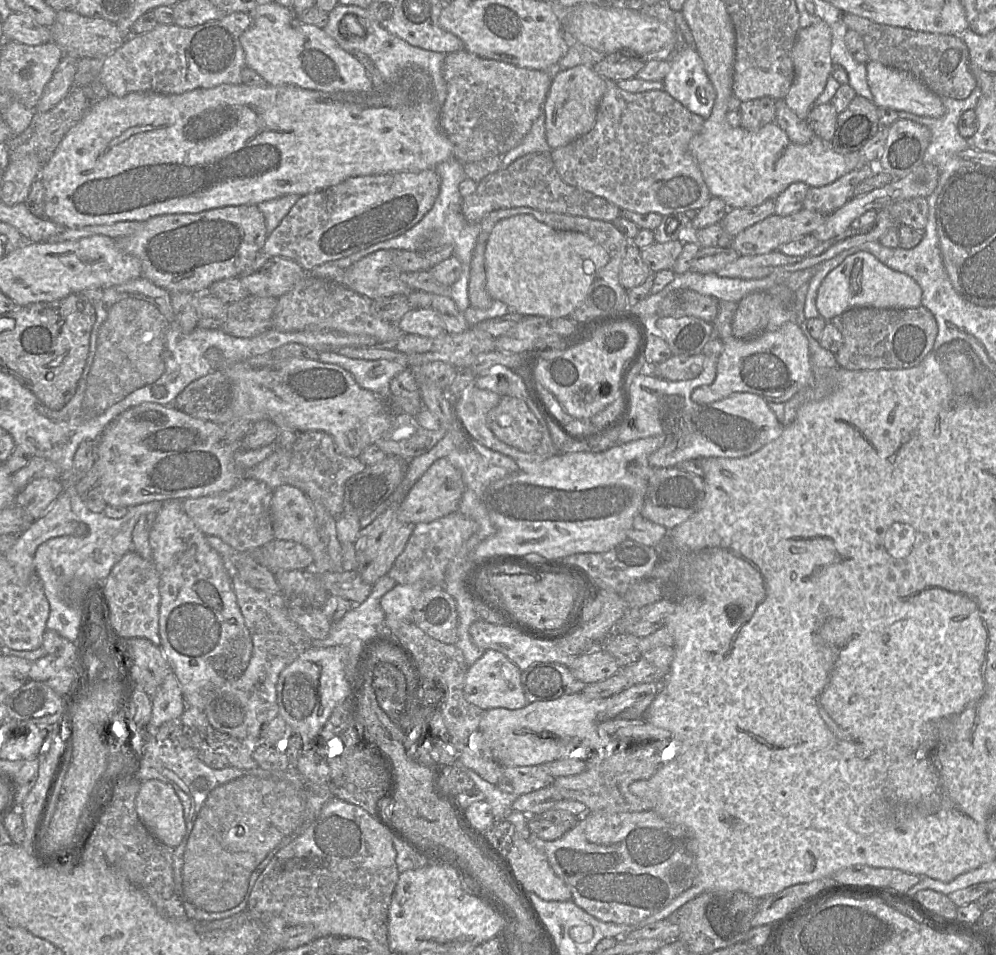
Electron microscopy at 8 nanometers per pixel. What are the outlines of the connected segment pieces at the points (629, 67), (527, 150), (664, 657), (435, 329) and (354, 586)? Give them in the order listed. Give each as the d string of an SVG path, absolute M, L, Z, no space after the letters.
M616 51L592 66L606 81L618 82L634 78L645 66L646 58L628 51Z
M542 112L522 142L502 157L501 169L507 168L513 162L528 154L550 153L551 151L552 148L548 145L545 135L545 114Z
M656 648L647 651L634 663L620 669L630 685L662 680L670 671L674 655L671 650Z
M429 308L413 309L398 322L403 333L435 338L445 333L444 324L434 310Z
M356 570L317 574L329 595L340 596L352 604L362 603L373 588Z

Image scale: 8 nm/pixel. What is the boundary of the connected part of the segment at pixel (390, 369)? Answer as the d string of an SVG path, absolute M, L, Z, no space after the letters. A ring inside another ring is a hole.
M330 350L321 351L318 355L319 361L336 364L349 371L361 388L387 398L391 380L407 368L397 362L351 358Z

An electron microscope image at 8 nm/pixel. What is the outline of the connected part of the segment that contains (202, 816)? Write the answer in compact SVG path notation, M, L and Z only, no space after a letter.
M149 733L145 744L143 744L141 764L135 777L141 782L158 779L171 784L182 803L186 821L186 833L182 841L173 848L174 890L187 916L193 921L213 921L245 912L254 883L272 857L281 848L300 836L317 818L323 806L329 800L335 798L329 787L329 781L325 784L314 783L304 777L297 768L289 767L284 771L268 771L260 767L253 769L239 769L232 766L212 768L200 759L196 747L183 747L179 744L177 738L168 738L163 741L158 741L154 735Z

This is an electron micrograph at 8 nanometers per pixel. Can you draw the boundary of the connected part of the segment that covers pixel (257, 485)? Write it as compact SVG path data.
M242 480L229 491L182 500L195 526L206 536L216 536L238 552L249 552L273 541L271 518L273 490L259 480Z

